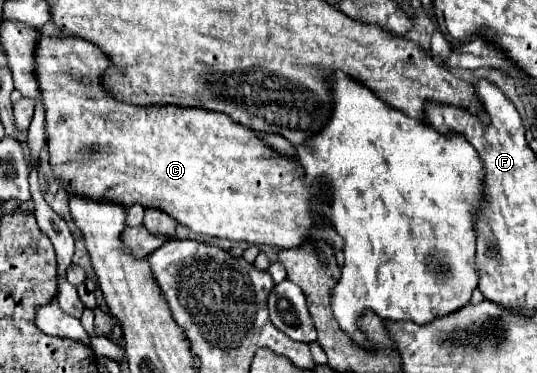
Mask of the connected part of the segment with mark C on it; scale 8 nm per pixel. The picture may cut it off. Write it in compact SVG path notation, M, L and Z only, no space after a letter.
M38 37L34 47L34 77L40 89L40 97L44 103L46 119L44 119L44 131L46 131L46 147L50 157L50 169L54 171L56 179L60 181L62 189L68 195L78 195L86 199L116 203L124 209L140 203L144 209L158 209L162 213L168 213L172 219L176 219L180 225L188 227L194 233L206 235L206 237L218 237L218 239L230 239L230 241L246 241L256 245L272 245L280 249L298 247L312 231L314 231L314 219L310 215L312 211L312 193L306 189L306 183L302 179L302 165L298 161L280 159L280 155L272 153L270 147L260 143L260 137L256 141L256 133L248 127L240 127L238 123L232 123L228 115L216 113L216 111L204 111L198 107L178 107L178 105L150 105L150 107L136 107L128 103L120 103L114 97L106 93L102 83L104 69L108 67L108 57L92 43L80 39L80 37Z

